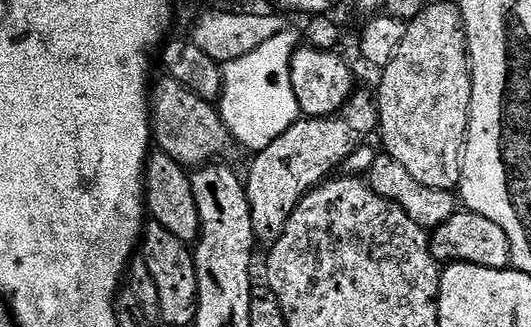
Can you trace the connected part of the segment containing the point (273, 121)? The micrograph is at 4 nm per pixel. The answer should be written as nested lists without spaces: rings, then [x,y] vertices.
[[[289,29],[278,33],[278,37],[270,37],[270,41],[246,53],[246,57],[223,64],[224,88],[218,100],[218,110],[233,137],[275,137],[286,133],[286,129],[301,118],[298,97],[294,97],[294,85],[290,81],[290,61],[301,43],[301,32]]]

